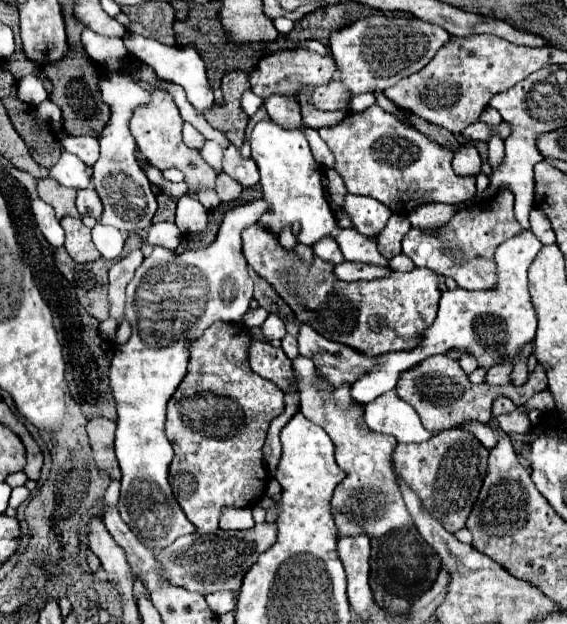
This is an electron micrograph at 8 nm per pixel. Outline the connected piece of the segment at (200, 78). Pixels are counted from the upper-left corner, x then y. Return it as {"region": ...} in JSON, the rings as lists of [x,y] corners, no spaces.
{"region":[[[149,38],[149,48],[145,48],[145,54],[131,54],[131,56],[135,56],[137,60],[143,60],[149,66],[153,66],[153,70],[157,72],[159,78],[171,80],[171,82],[183,86],[183,90],[187,94],[187,100],[193,104],[193,108],[199,114],[205,114],[213,106],[213,91],[208,82],[206,67],[195,48],[191,48],[191,46],[189,48],[165,46],[165,44],[157,42],[157,40]]]}

